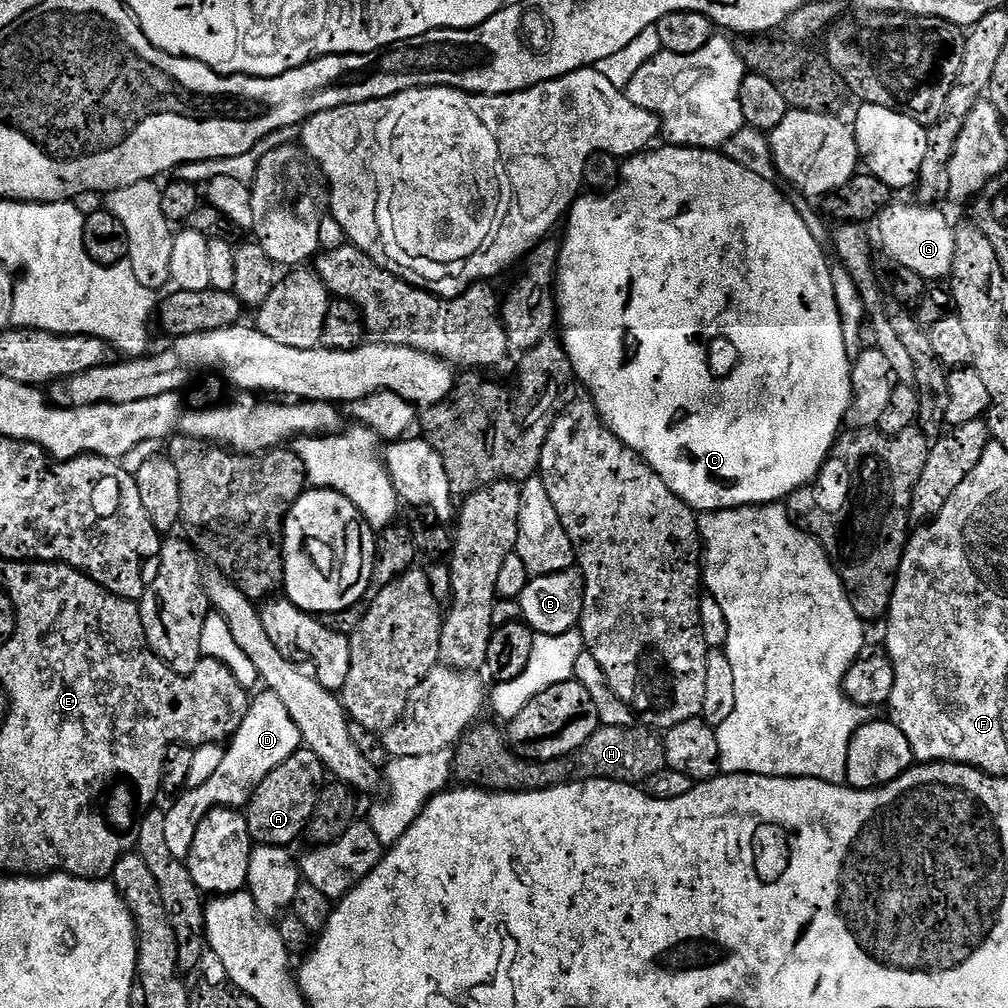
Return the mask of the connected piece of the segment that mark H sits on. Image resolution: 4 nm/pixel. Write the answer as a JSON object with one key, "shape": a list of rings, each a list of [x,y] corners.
{"shape":[[[477,723],[460,737],[454,748],[454,776],[461,785],[476,786],[490,792],[541,792],[547,788],[557,788],[581,780],[621,780],[626,786],[640,786],[654,774],[665,767],[664,741],[655,731],[644,726],[631,728],[600,729],[570,756],[553,760],[524,760],[517,756],[508,745],[508,738],[503,727],[495,728],[492,724]]]}

